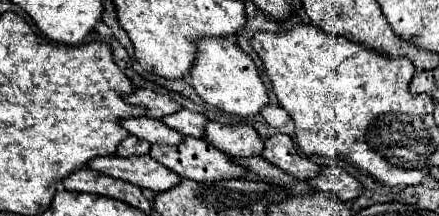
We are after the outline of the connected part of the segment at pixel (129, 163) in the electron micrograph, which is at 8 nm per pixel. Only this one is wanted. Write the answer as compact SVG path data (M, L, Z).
M149 154L133 158L121 158L121 156L93 158L89 162L89 168L119 180L129 180L131 184L137 184L139 188L149 188L153 192L165 192L173 188L173 184L181 182L179 174L153 160Z

